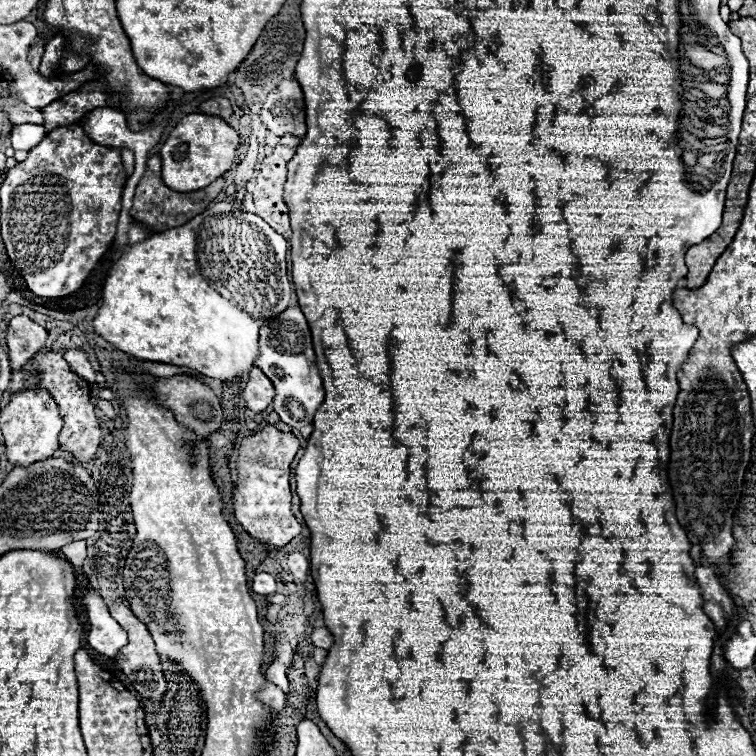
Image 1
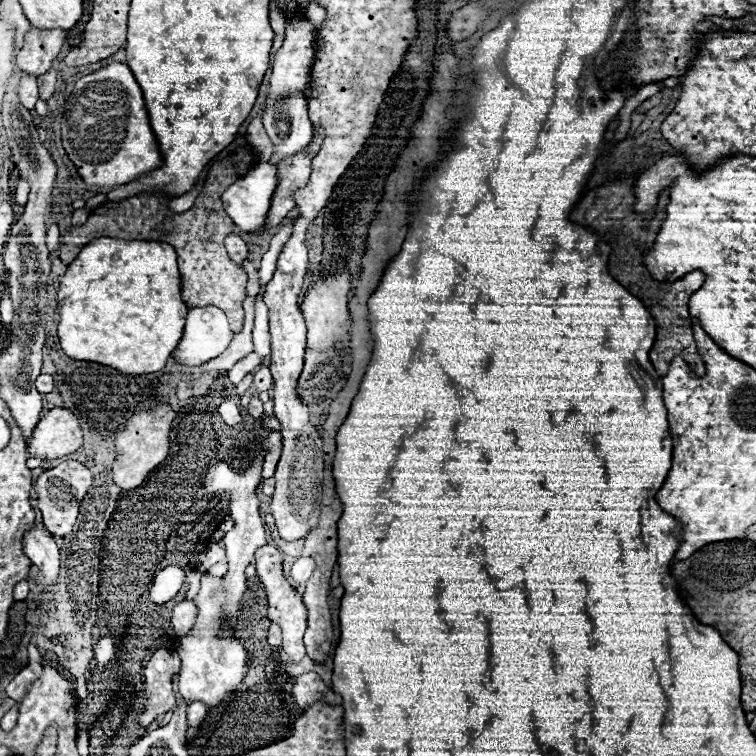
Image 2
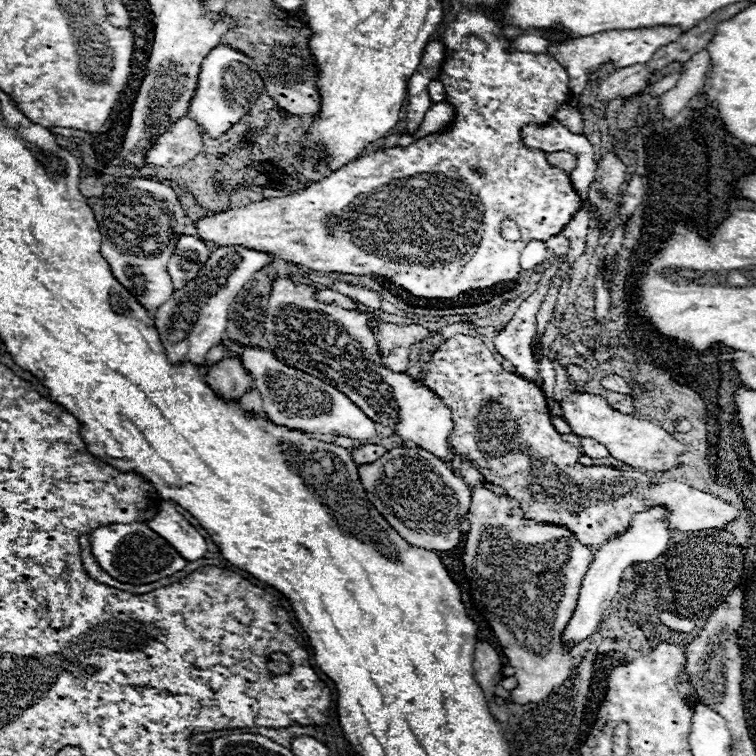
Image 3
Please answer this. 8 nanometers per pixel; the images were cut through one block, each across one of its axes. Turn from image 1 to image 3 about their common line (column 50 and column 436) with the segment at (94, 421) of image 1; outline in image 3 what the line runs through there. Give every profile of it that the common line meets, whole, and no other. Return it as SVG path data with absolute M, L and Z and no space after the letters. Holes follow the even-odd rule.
M456 334L454 338L442 342L438 350L432 354L426 368L418 374L418 380L430 390L434 390L434 394L438 394L438 398L442 398L446 406L450 406L454 420L454 430L448 438L450 448L462 456L468 456L468 460L478 468L478 472L484 476L488 484L504 488L504 494L520 504L524 518L530 518L534 522L566 526L584 546L604 544L614 534L624 534L630 528L632 516L636 512L648 510L650 506L664 506L666 510L670 510L668 526L680 532L722 528L724 522L734 520L738 516L738 510L734 510L732 506L684 482L666 482L660 486L652 484L650 478L640 470L582 466L578 462L582 450L566 442L562 434L556 432L550 420L550 410L542 394L542 388L514 372L504 370L480 338Z

